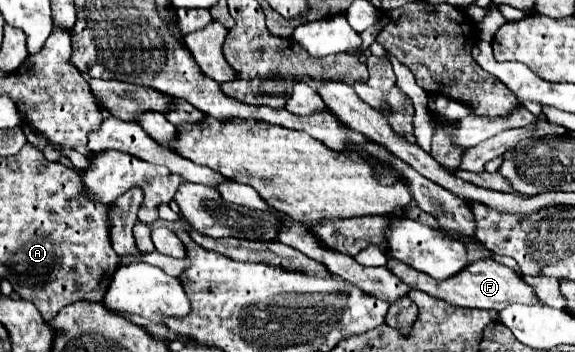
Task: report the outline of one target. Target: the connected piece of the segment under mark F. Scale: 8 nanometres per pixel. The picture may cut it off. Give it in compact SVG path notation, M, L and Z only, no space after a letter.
M480 259L472 265L468 265L466 273L460 273L458 277L450 277L446 281L436 281L426 273L420 273L404 263L398 261L388 261L388 269L400 277L402 281L410 281L410 285L414 285L414 289L420 289L432 297L444 299L450 305L456 307L472 307L472 309L490 309L490 311L500 311L512 303L522 303L522 305L542 305L542 301L536 297L534 289L530 285L526 285L522 281L522 277L516 275L514 269L496 263L492 259Z

